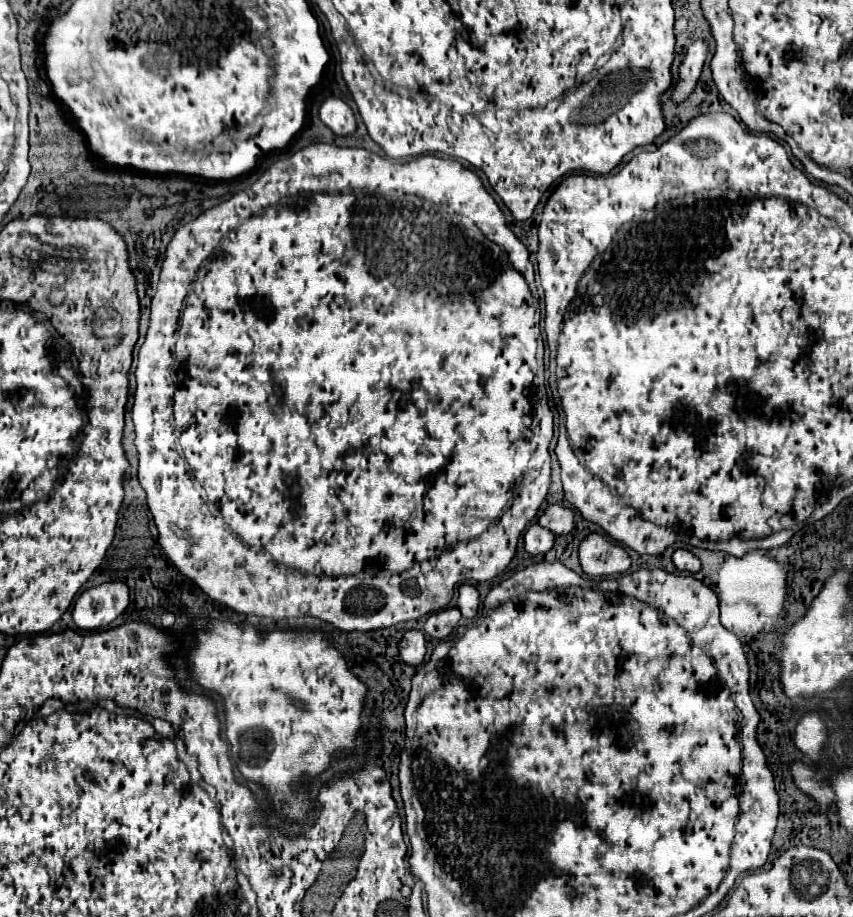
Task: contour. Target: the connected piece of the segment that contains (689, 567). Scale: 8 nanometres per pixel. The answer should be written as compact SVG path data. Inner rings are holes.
M677 549L673 553L673 563L679 571L689 571L689 573L695 573L701 569L701 561L687 549Z

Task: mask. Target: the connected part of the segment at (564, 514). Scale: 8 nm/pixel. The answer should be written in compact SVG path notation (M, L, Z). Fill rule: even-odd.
M551 503L539 517L539 523L551 529L555 535L567 535L573 529L575 511L563 503Z

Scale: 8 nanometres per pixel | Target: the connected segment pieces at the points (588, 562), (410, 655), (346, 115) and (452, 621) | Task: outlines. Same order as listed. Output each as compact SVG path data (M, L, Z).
M589 533L579 545L579 561L587 575L591 577L609 577L623 575L631 567L631 559L627 551L607 541L599 533Z
M407 631L403 635L403 639L399 641L399 657L407 663L407 665L421 665L423 657L425 657L425 635L423 631Z
M327 97L321 101L319 107L321 121L335 133L335 135L349 135L355 131L355 115L351 107L337 99L337 97Z
M449 607L449 609L443 609L439 613L433 613L429 615L429 619L425 621L425 627L423 631L435 639L445 639L457 625L457 621L461 619L461 613L457 607Z

